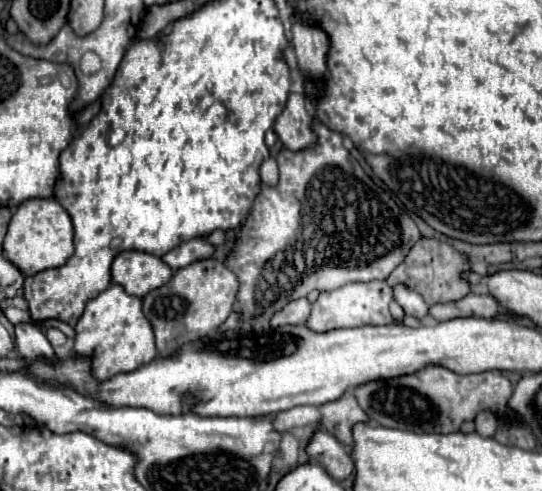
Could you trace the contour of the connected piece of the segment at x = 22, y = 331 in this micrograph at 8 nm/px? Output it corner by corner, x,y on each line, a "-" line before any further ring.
30,323
16,325
16,347
26,361
36,361
36,359
54,361
56,359
56,353
50,341
46,339
46,335
42,333
42,329

